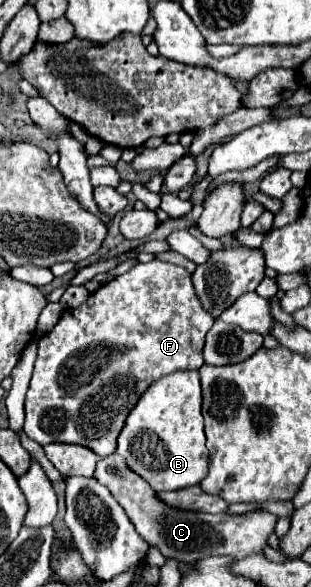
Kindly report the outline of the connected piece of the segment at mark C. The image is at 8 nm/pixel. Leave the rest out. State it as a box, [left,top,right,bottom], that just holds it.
[94,454,276,566]

